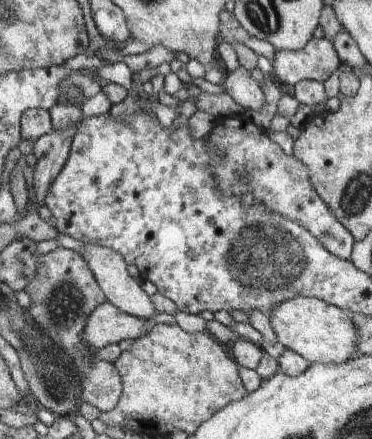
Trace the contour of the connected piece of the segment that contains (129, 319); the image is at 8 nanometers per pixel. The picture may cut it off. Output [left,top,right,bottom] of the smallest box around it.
[83,300,146,349]

